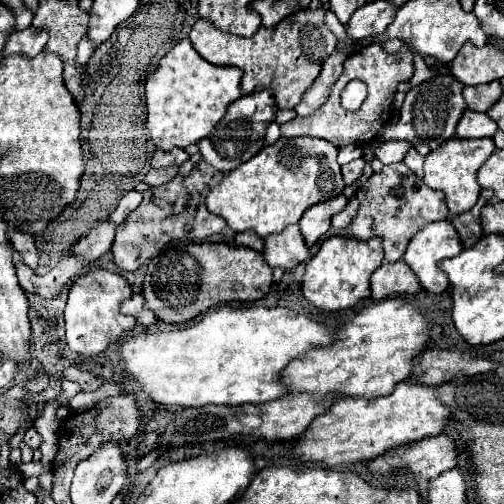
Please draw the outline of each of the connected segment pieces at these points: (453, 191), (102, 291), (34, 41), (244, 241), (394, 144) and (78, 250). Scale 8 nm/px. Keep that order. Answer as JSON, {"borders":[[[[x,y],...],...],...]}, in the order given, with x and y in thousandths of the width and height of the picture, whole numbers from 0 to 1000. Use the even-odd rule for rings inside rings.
{"borders":[[[[897,274],[885,278],[869,298],[857,298],[841,317],[841,361],[861,377],[877,377],[885,389],[885,405],[893,425],[917,425],[937,413],[948,397],[952,369],[944,365],[948,333],[968,317],[968,310],[984,298],[976,274],[948,274],[948,278],[913,278]]],[[[179,536],[155,548],[135,579],[131,603],[131,679],[143,698],[163,706],[194,706],[234,679],[238,667],[250,667],[266,647],[270,631],[238,619],[238,599],[262,587],[254,560],[226,540],[214,536]]],[[[56,52],[48,60],[32,60],[24,63],[12,95],[8,95],[8,111],[20,111],[20,107],[52,107],[52,111],[71,111],[95,83],[95,67],[91,67],[91,56],[67,56],[67,52]]],[[[476,460],[476,464],[468,464],[468,484],[500,492],[508,500],[524,496],[524,476],[512,464],[504,464],[504,460]]],[[[770,278],[770,282],[758,282],[742,310],[758,321],[758,325],[778,325],[778,321],[798,321],[806,302],[817,294],[817,286],[806,286],[806,282],[790,282],[790,278]]],[[[214,437],[210,440],[198,440],[190,452],[183,452],[175,460],[171,472],[159,472],[155,484],[147,488],[147,504],[159,508],[163,516],[190,516],[198,512],[202,504],[210,504],[226,480],[226,456],[230,456],[230,444],[218,444]]]]}

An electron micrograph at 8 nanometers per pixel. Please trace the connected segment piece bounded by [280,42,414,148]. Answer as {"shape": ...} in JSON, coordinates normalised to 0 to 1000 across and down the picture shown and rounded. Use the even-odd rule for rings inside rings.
{"shape":[[[738,83],[726,95],[714,95],[710,103],[690,111],[690,127],[679,143],[679,151],[663,163],[663,171],[655,175],[655,190],[651,198],[615,230],[587,230],[583,238],[567,242],[560,254],[560,270],[563,274],[583,274],[583,270],[631,270],[643,274],[651,282],[659,282],[663,290],[679,294],[690,286],[730,286],[734,278],[742,278],[754,262],[754,254],[774,240],[778,232],[778,198],[786,187],[786,167],[798,159],[813,159],[821,147],[821,127],[817,127],[817,107],[798,95],[794,107],[770,107],[758,99],[758,91],[750,83]],[[710,155],[730,171],[730,194],[718,202],[718,210],[706,222],[683,218],[675,210],[675,183],[679,175],[698,159]]]}

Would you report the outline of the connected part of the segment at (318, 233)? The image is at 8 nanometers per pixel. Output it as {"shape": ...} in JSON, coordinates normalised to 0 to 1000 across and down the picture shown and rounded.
{"shape":[[[679,385],[679,389],[667,389],[663,397],[643,397],[639,405],[623,405],[623,413],[611,413],[599,425],[599,437],[591,444],[611,488],[619,488],[655,456],[655,433],[667,421],[675,421],[687,409],[687,401],[690,393]]]}

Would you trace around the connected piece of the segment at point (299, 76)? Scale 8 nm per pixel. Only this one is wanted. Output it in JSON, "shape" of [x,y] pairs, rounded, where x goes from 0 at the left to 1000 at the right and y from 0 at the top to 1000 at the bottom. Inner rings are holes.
{"shape":[[[607,16],[607,20],[583,24],[544,56],[520,56],[516,52],[512,63],[500,75],[476,75],[476,71],[464,71],[464,67],[440,63],[437,56],[417,48],[417,40],[393,36],[389,48],[377,60],[377,79],[381,79],[385,99],[393,99],[405,119],[413,119],[421,127],[437,127],[437,131],[472,131],[484,143],[484,151],[480,151],[480,183],[484,187],[520,179],[524,171],[536,171],[548,187],[552,214],[583,214],[595,202],[599,183],[631,155],[643,119],[663,103],[667,83],[671,83],[663,75],[663,67],[655,67],[647,48],[643,48],[643,20],[639,16],[631,16],[631,20]]]}

